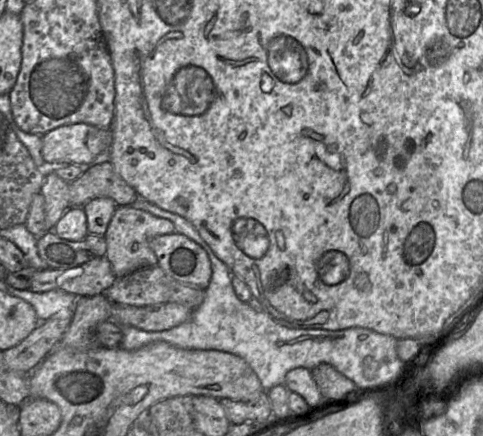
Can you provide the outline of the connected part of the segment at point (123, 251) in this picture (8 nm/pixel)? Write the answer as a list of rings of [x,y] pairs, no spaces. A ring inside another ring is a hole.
[[[131,205],[117,206],[104,235],[107,245],[105,258],[110,262],[117,278],[143,267],[157,265],[158,261],[150,247],[150,240],[174,232],[174,224],[168,219],[154,216]]]

